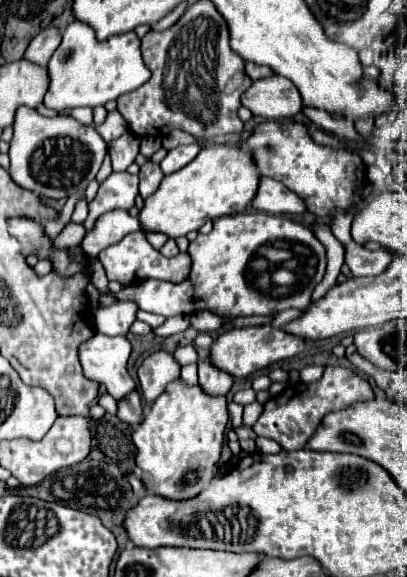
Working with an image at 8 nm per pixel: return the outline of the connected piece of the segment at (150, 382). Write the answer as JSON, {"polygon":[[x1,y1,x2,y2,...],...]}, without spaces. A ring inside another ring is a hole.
{"polygon":[[168,351,150,353,138,369,140,389,146,399,146,405,152,405,152,401,166,389,168,383,178,379,178,375,180,375,180,363,172,353]]}

